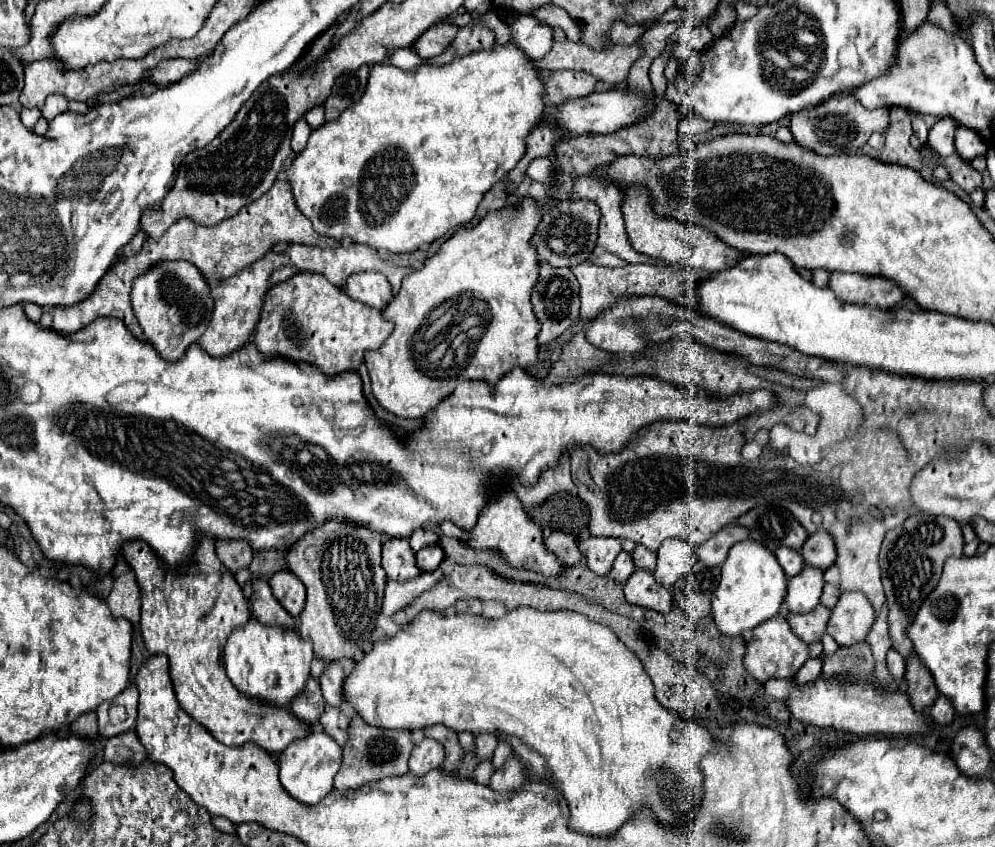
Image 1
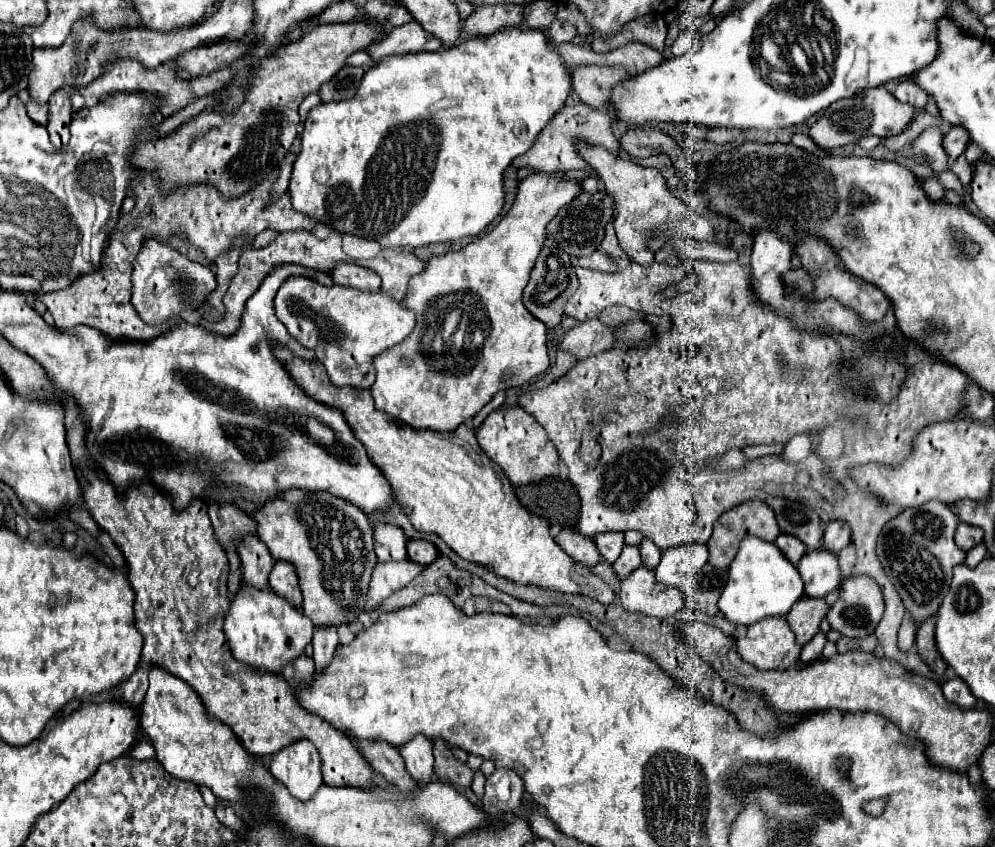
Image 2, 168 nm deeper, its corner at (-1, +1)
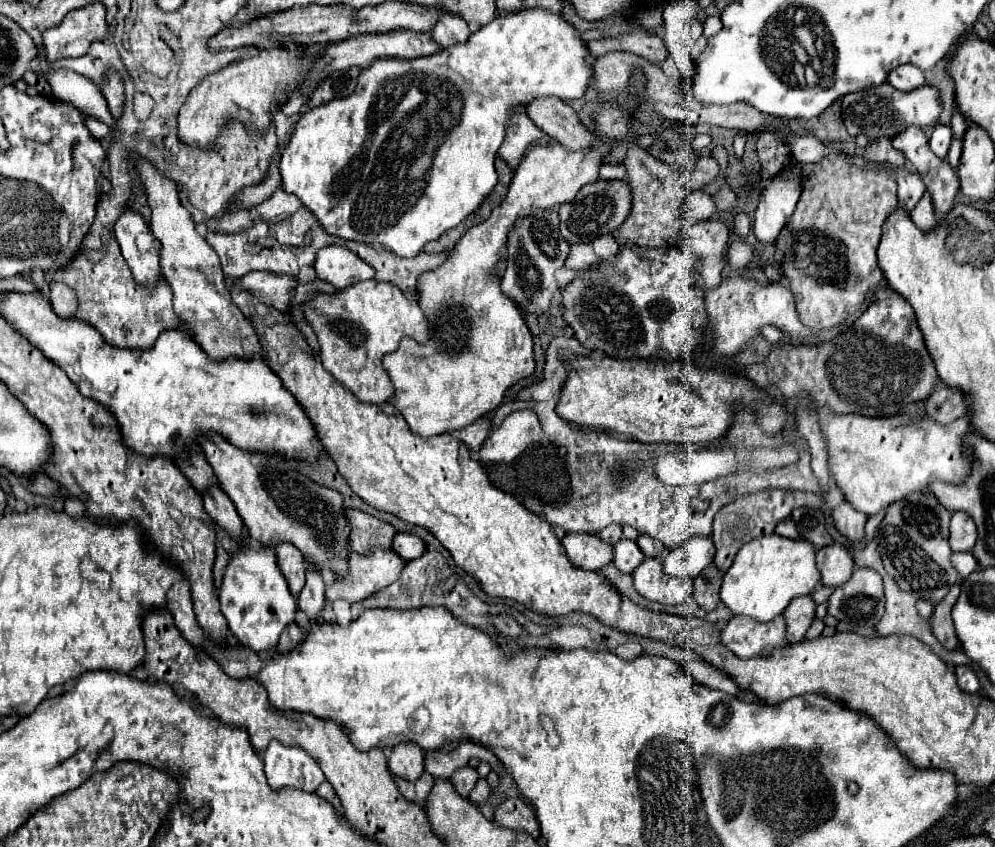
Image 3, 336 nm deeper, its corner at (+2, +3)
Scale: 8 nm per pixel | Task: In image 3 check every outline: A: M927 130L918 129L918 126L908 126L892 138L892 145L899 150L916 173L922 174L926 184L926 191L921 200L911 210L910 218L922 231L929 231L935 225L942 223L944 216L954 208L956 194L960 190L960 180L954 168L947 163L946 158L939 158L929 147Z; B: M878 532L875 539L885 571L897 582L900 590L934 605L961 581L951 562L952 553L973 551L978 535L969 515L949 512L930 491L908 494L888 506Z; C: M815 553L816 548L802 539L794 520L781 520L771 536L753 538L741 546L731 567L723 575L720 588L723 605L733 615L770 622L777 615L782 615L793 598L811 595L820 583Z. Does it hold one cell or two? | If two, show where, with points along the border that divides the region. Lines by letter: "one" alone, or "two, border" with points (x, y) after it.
A: two, border (927, 190), (932, 198), (935, 219), (939, 223)
B: two, border (952, 513), (948, 527), (948, 544), (952, 552)
C: two, border (774, 533), (791, 539), (801, 539)

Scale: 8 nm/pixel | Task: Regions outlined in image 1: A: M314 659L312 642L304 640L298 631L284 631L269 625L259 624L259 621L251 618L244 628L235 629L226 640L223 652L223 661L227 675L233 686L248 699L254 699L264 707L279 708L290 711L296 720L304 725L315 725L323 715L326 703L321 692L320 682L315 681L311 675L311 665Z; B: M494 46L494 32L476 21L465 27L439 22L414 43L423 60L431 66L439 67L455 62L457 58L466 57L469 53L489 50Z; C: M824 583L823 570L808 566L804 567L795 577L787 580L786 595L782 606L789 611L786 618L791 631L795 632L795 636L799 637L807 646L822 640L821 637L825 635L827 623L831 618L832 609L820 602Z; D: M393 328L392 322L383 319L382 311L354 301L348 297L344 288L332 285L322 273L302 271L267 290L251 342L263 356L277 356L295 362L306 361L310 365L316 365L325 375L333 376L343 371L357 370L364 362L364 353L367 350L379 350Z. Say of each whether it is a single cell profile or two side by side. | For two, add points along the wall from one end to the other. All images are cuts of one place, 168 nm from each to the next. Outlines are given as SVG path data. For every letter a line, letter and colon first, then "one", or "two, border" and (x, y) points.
A: two, border (311, 677), (304, 689), (294, 699), (289, 710)
B: two, border (460, 27), (448, 46), (427, 61)
C: two, border (820, 602), (806, 612), (788, 613)
D: one

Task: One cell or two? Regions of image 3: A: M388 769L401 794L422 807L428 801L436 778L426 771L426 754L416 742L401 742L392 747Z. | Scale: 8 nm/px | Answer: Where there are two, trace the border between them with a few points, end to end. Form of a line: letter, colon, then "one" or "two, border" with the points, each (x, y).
A: two, border (426, 771), (415, 780), (405, 779), (400, 776), (394, 777)

